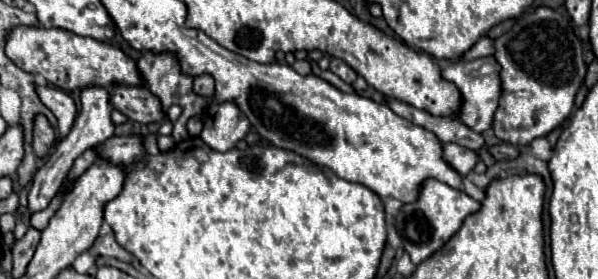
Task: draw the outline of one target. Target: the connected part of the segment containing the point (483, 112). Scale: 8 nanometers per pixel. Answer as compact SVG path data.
M487 56L487 58L477 58L477 60L471 60L471 62L449 62L443 66L441 74L445 80L453 82L459 92L463 94L463 104L461 104L461 110L459 110L459 120L463 124L467 124L469 128L473 128L475 132L485 132L491 124L493 124L493 116L495 116L495 110L499 106L499 98L501 98L501 78L499 78L499 72L493 72L493 74L475 74L483 64L495 64L495 58L493 56Z

